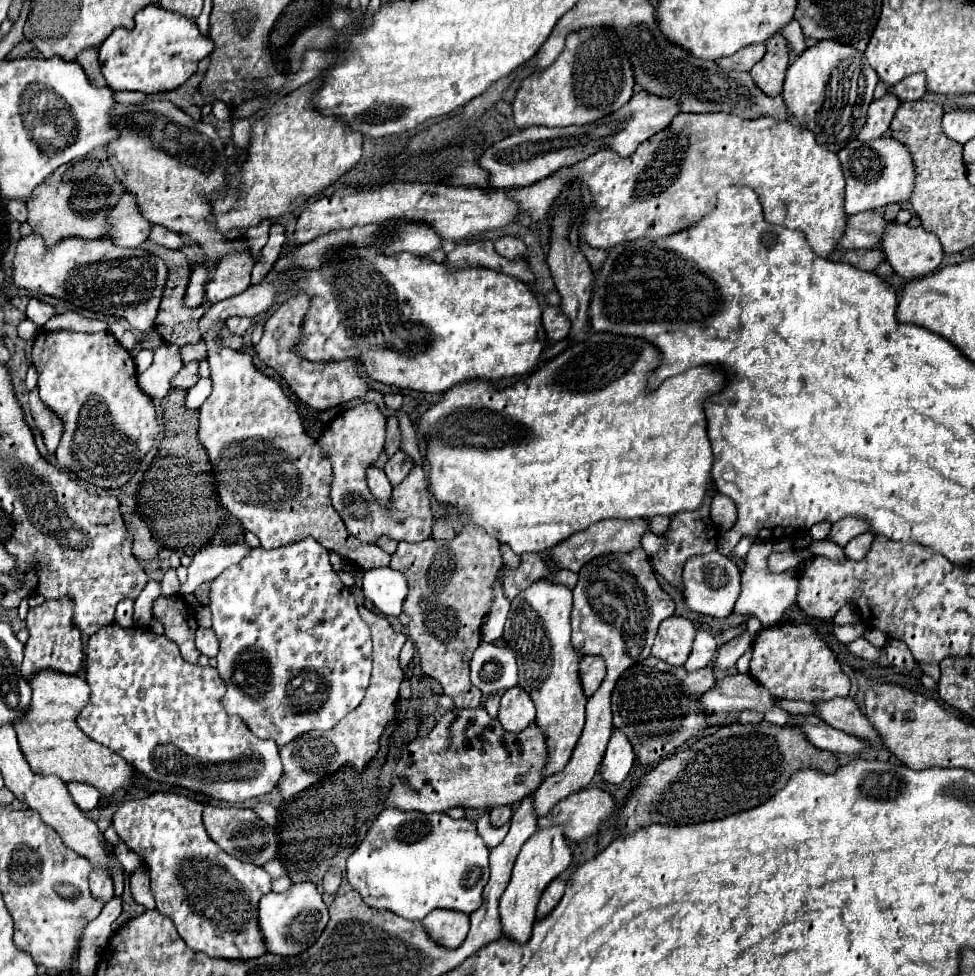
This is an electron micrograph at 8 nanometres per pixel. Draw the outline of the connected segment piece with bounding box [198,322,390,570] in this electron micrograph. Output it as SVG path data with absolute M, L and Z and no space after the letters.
M222 322L216 324L208 332L208 338L204 338L214 390L200 408L200 428L198 428L198 438L202 446L206 446L208 458L214 466L212 472L218 484L218 496L222 506L230 514L234 514L248 532L256 534L262 542L262 548L266 550L312 536L324 548L334 550L336 554L340 554L340 558L358 564L362 570L388 566L390 556L384 550L380 550L376 544L356 542L356 538L348 534L340 514L334 510L330 502L332 464L328 456L322 454L320 442L312 438L304 428L304 422L296 412L294 402L286 396L286 392L280 388L280 384L274 378L256 370L250 354L224 348L218 342L222 326L224 326Z

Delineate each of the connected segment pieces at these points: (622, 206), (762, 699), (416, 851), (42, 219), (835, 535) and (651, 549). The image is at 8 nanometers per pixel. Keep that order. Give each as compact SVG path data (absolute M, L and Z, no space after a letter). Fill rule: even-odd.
M724 112L678 114L670 126L642 142L626 160L614 150L600 150L572 168L562 168L546 180L520 188L514 198L522 206L522 224L530 226L542 220L570 178L584 182L592 194L592 208L582 230L584 242L592 248L612 248L642 238L658 240L690 228L716 208L718 190L728 184L754 188L760 194L766 220L802 230L820 258L828 258L846 232L844 174L838 156L820 146L810 130L788 120L742 120Z
M750 674L724 676L700 700L700 708L716 714L742 712L746 708L766 712L774 706L774 696Z
M396 808L382 810L370 826L366 838L348 858L348 882L358 890L372 908L390 910L406 920L422 920L436 908L472 914L482 904L482 888L488 882L488 846L476 832L476 822L468 818L450 818L448 814L402 812Z
M96 150L96 154L90 154L88 158L78 158L76 162L62 166L44 186L40 186L40 190L36 190L36 198L28 202L28 224L48 242L48 246L68 236L100 238L110 230L108 214L124 192L124 186L108 162L106 150Z
M844 518L844 522L836 522L828 534L826 540L838 544L838 546L846 546L854 536L864 534L868 528L862 522L856 522L856 518Z
M648 532L648 534L642 536L642 548L646 550L646 554L648 554L650 558L656 556L656 550L662 550L664 544L666 544L666 540L664 540L662 536L658 536L658 534Z

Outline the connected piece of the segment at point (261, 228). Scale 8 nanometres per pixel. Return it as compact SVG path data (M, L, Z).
M262 220L258 226L252 226L244 232L245 238L250 242L250 254L258 260L260 256L260 250L264 248L264 244L268 242L268 230L270 230L270 224L268 220Z

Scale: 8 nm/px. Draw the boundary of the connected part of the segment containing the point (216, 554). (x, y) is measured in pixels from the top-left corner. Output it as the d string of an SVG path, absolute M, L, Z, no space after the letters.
M234 544L234 546L206 546L194 554L188 566L188 580L182 584L180 594L192 594L200 584L212 582L220 572L228 566L240 562L244 554L250 550L248 544Z

